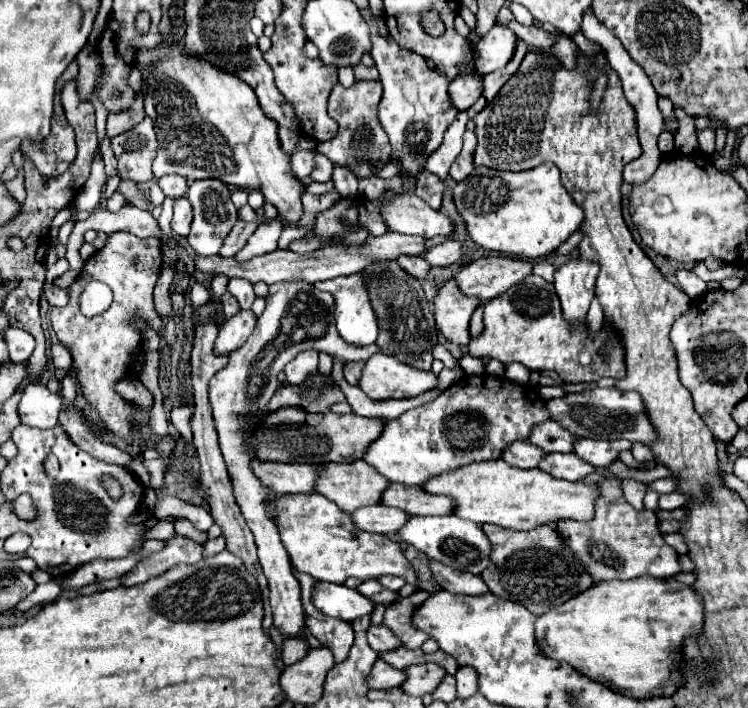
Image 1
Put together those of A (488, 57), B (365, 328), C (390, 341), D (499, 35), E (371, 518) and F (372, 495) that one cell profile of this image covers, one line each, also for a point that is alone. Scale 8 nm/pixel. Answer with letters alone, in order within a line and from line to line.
A D
B
C
E
F

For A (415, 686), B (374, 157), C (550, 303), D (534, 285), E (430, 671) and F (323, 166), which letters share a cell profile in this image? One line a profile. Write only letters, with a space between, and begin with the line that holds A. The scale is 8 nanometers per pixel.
A E
B
C D
F

